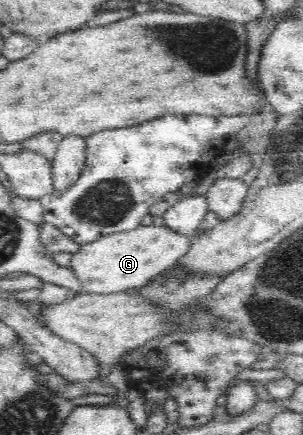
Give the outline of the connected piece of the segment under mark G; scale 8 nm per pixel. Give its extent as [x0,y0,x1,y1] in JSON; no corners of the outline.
[69,225,191,294]

